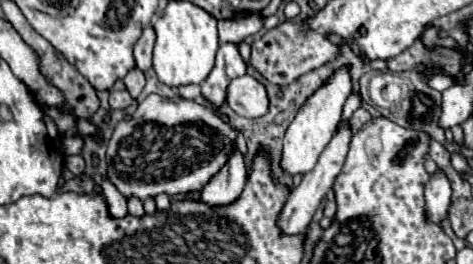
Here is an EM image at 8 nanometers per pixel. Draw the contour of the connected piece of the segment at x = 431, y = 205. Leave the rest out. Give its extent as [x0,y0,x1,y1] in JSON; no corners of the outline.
[425,170,451,224]

